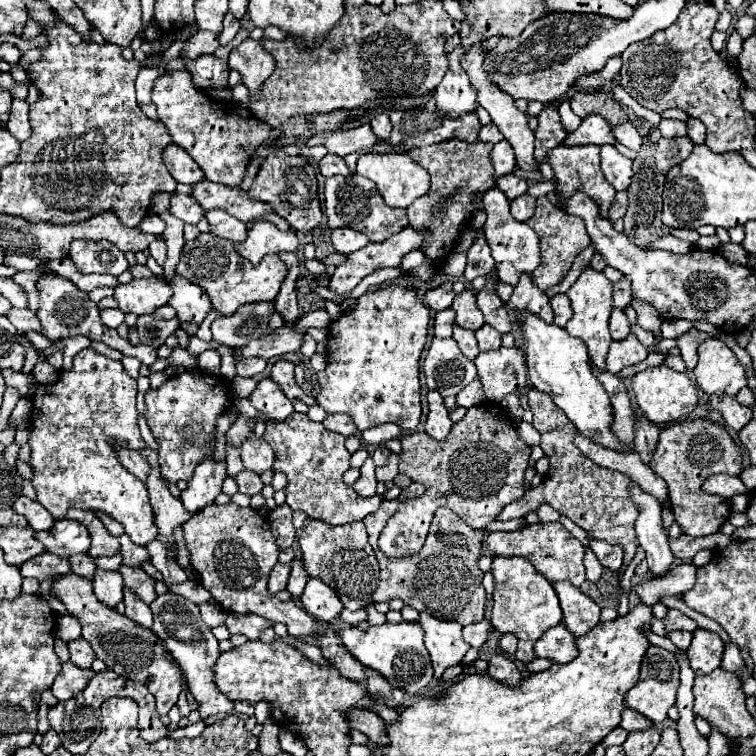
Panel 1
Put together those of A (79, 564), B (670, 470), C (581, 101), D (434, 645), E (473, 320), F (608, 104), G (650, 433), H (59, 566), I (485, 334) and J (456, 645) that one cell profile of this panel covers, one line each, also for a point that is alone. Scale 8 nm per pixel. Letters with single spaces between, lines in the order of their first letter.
A
B
C F
D J
E
G
H
I

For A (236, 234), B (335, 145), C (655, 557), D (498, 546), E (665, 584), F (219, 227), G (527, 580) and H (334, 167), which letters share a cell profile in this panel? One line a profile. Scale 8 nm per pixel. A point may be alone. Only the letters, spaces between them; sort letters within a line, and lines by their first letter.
A F
B
C
D
E
G
H

